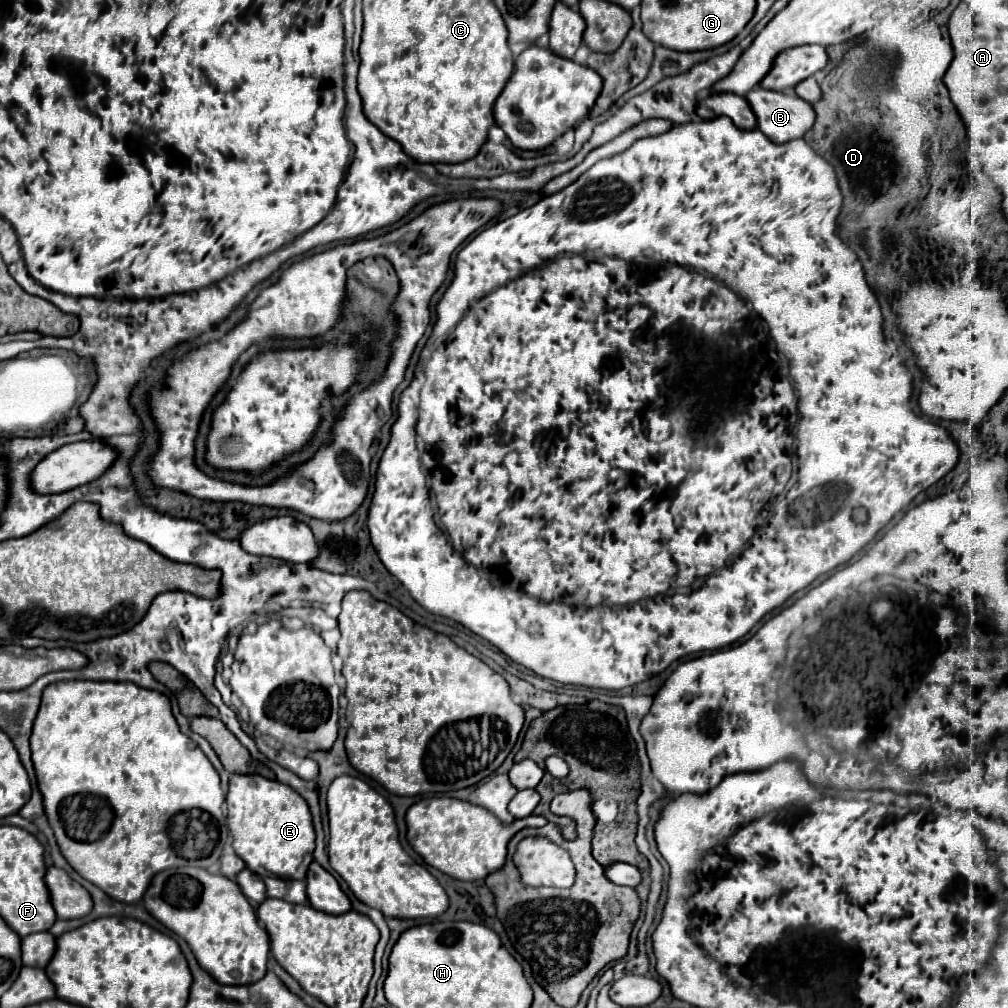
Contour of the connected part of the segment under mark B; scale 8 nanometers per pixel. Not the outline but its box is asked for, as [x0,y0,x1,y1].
[746,88,814,144]

